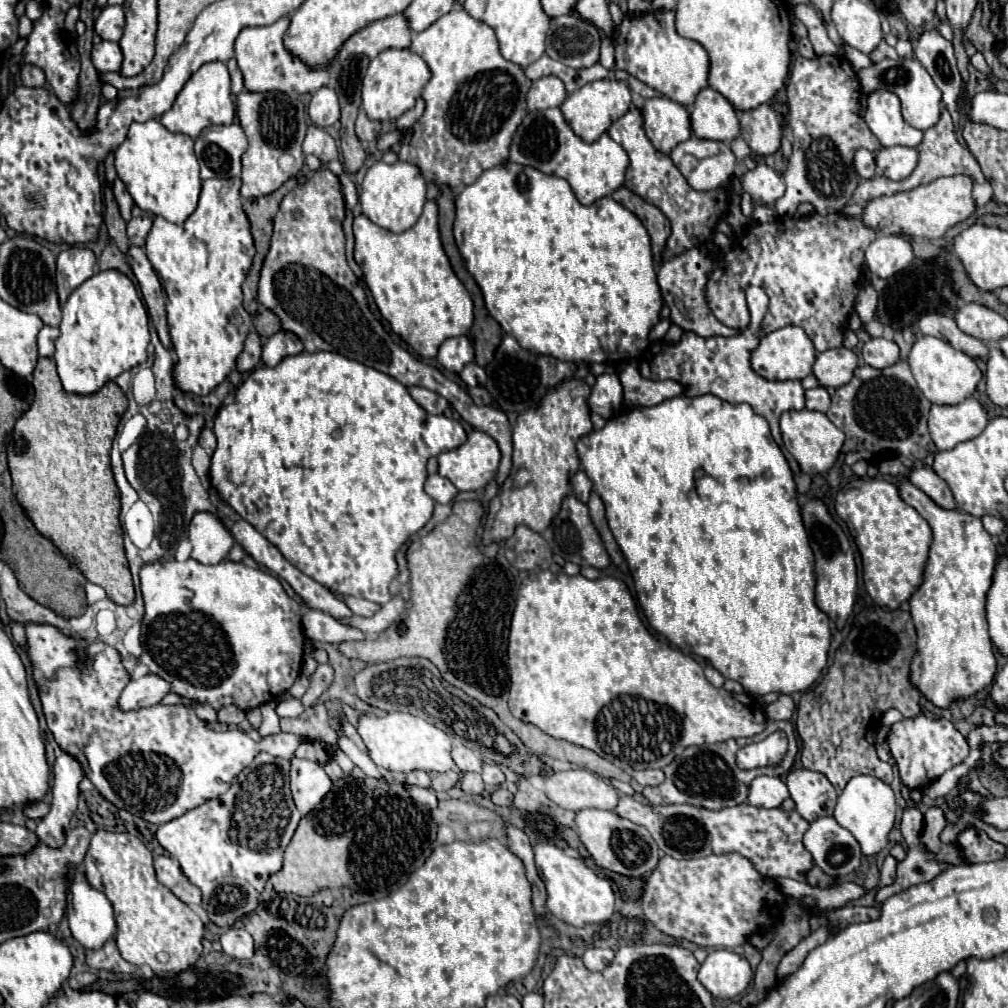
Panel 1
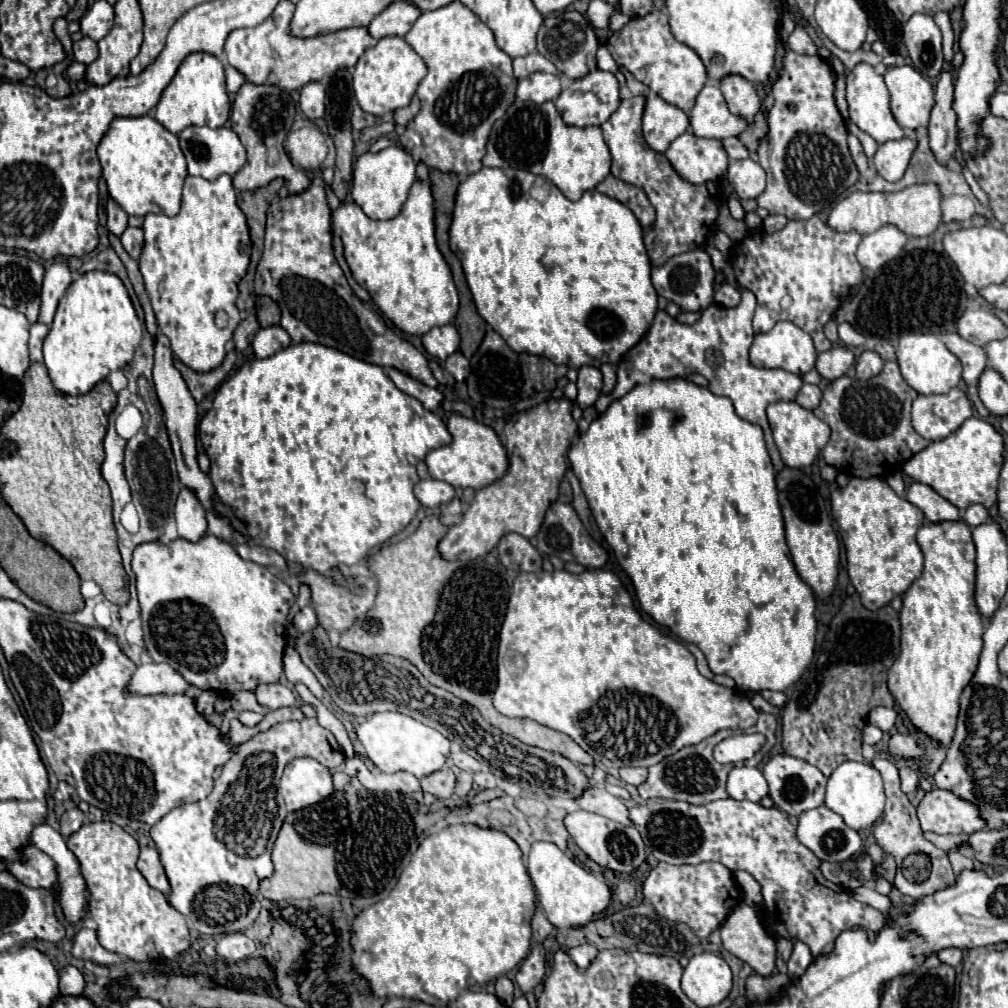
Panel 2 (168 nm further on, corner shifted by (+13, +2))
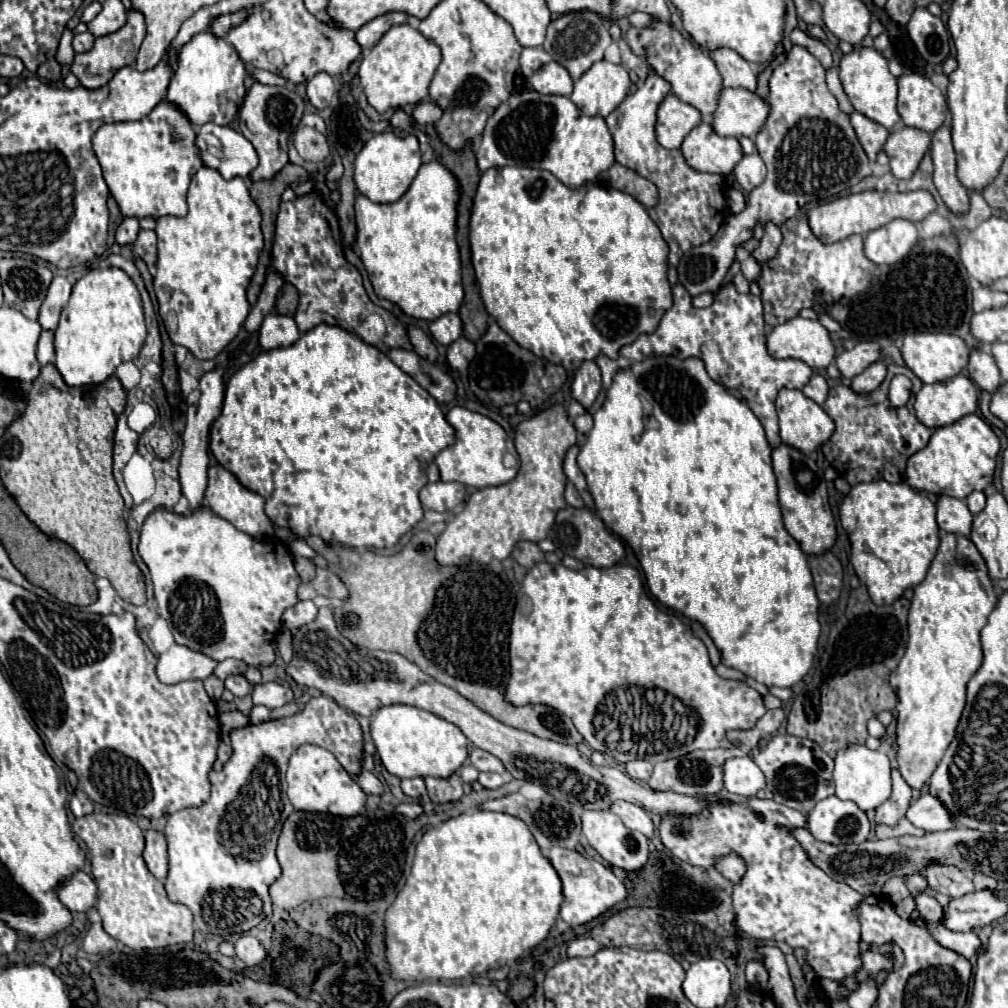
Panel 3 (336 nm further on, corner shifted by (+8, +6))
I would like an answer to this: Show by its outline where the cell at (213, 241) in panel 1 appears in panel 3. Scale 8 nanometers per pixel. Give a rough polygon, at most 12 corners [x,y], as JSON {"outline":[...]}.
{"outline":[[201,167],[159,217],[155,293],[175,345],[213,359],[263,249],[245,179]]}

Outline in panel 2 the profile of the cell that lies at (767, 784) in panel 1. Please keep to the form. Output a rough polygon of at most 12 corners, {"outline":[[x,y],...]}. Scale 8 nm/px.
{"outline":[[734,767],[728,795],[762,801],[768,783],[758,767]]}

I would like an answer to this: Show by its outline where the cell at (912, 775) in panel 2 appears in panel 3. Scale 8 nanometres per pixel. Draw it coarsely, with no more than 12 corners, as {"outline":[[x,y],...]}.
{"outline":[[943,533],[891,673],[897,763],[923,789],[955,737],[999,597]]}

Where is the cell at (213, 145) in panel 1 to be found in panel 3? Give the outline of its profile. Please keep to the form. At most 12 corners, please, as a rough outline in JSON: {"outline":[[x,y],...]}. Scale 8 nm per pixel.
{"outline":[[201,125],[203,163],[225,179],[245,179],[259,163],[239,131]]}

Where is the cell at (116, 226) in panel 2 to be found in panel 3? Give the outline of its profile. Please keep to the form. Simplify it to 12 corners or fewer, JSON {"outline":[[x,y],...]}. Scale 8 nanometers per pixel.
{"outline":[[127,217],[115,233],[119,245],[133,247],[139,221]]}

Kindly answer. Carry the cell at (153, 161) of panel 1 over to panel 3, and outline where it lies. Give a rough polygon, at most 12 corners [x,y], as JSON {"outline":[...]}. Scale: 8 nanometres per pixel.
{"outline":[[169,101],[91,145],[123,217],[185,217],[203,167]]}

